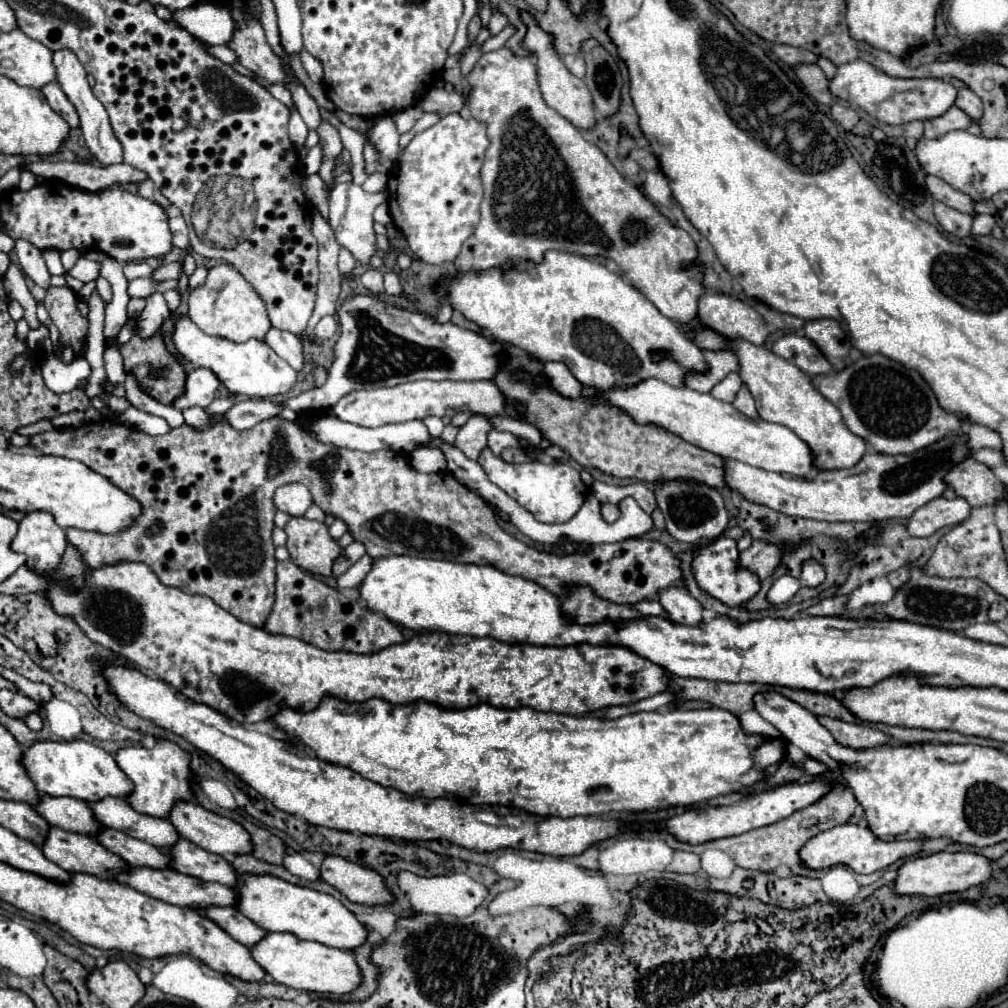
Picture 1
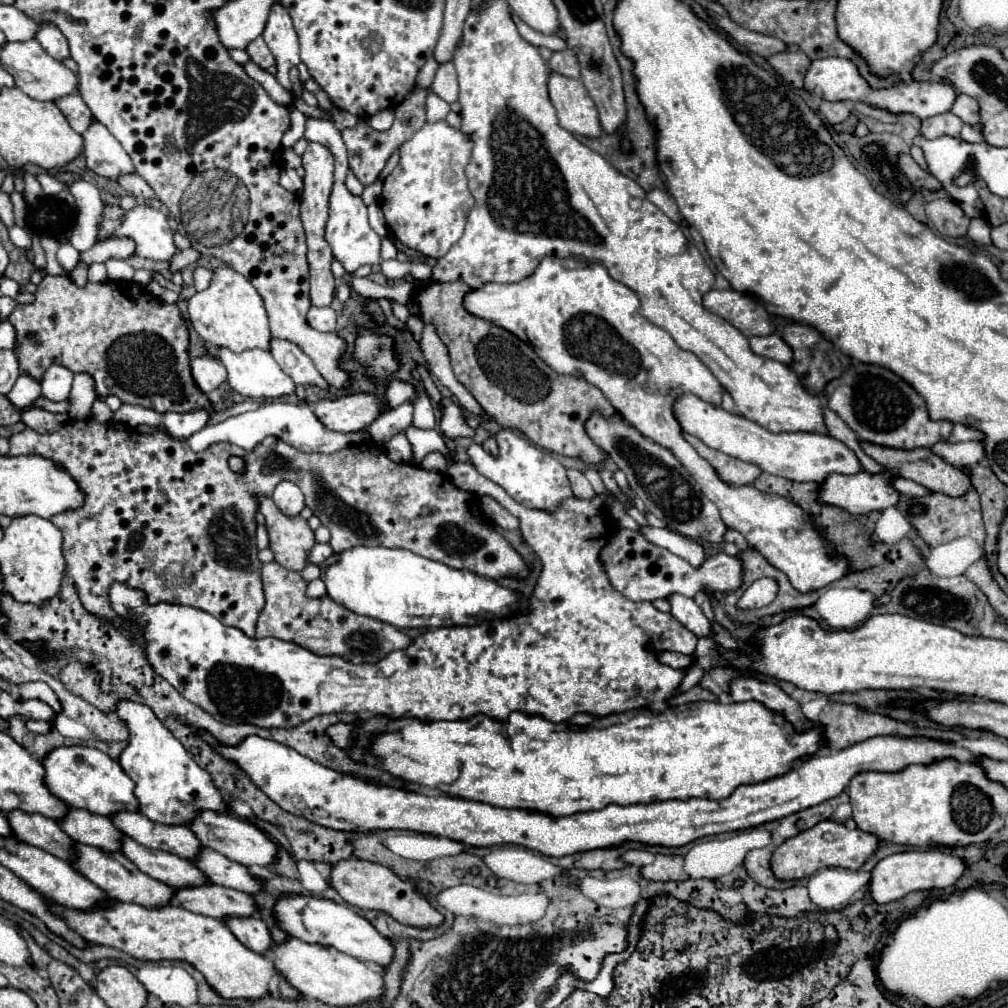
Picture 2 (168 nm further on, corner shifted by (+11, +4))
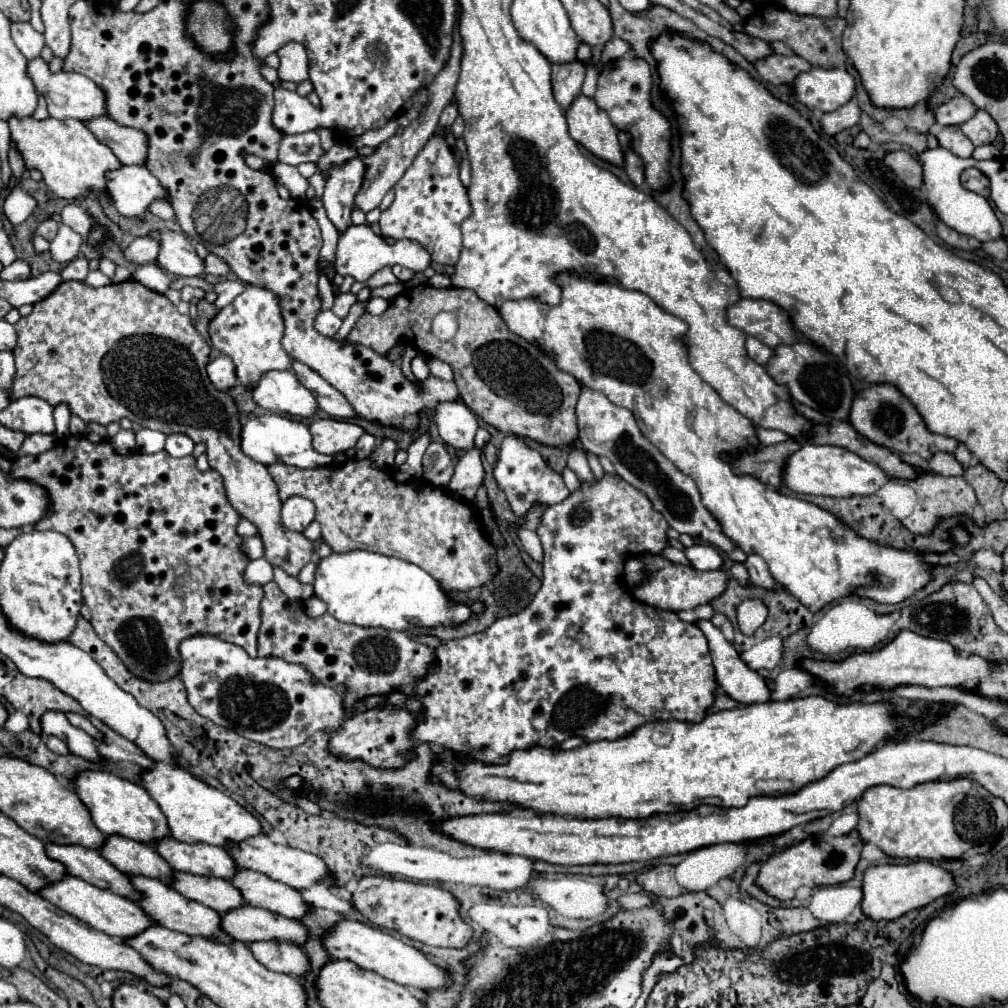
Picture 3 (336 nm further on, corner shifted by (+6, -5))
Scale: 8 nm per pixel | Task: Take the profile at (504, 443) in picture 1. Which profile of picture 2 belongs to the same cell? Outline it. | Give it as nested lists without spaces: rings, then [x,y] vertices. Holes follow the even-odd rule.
[[[442,399],[442,421],[440,421],[440,429],[446,437],[454,439],[454,437],[474,437],[474,429],[470,429],[464,423],[464,413],[462,407],[452,403],[450,399]]]

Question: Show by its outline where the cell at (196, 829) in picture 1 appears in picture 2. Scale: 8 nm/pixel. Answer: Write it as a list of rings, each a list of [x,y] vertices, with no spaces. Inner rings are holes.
[[[208,809],[198,811],[196,817],[190,821],[190,829],[200,839],[200,843],[204,847],[210,847],[210,849],[222,853],[224,857],[228,857],[236,863],[242,863],[242,865],[250,865],[250,863],[270,865],[276,859],[276,845],[260,829],[256,829],[254,825],[250,825],[246,821],[240,821],[236,817],[222,815],[222,813],[216,813],[216,811],[208,811]]]

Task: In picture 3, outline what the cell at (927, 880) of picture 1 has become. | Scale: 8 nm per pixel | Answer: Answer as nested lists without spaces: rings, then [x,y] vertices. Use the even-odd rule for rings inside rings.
[[[917,860],[909,864],[869,866],[863,874],[861,908],[863,908],[863,914],[871,920],[897,920],[899,916],[915,908],[923,908],[931,904],[933,900],[955,892],[955,888],[957,886],[955,886],[953,876],[941,866],[935,866],[927,860]]]

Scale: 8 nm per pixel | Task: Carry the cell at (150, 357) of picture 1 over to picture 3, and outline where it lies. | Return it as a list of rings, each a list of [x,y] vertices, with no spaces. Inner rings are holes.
[[[125,280],[121,284],[109,284],[103,288],[93,288],[85,282],[61,282],[53,294],[33,306],[29,316],[15,324],[15,330],[19,344],[13,350],[17,372],[13,378],[11,400],[37,396],[51,406],[67,404],[71,414],[85,422],[107,426],[111,422],[119,422],[121,418],[129,418],[139,428],[151,428],[163,434],[185,432],[195,444],[205,442],[209,466],[221,474],[229,504],[233,504],[241,518],[247,518],[257,526],[265,548],[265,560],[279,566],[289,576],[297,576],[301,568],[315,558],[313,542],[301,532],[291,532],[283,526],[277,484],[273,482],[267,466],[257,464],[241,452],[241,422],[235,400],[229,396],[229,392],[213,388],[205,370],[209,364],[211,346],[189,322],[189,316],[181,316],[177,306],[171,304],[167,296],[153,292],[135,280]]]

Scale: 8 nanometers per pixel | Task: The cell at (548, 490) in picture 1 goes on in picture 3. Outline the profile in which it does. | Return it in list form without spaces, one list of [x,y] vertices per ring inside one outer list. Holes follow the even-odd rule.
[[[507,436],[499,450],[499,460],[495,464],[495,480],[507,494],[507,500],[511,504],[511,510],[515,516],[523,516],[533,504],[553,506],[557,502],[563,502],[569,496],[569,490],[561,478],[561,474],[553,472],[541,458],[541,454],[525,444],[523,438]]]

